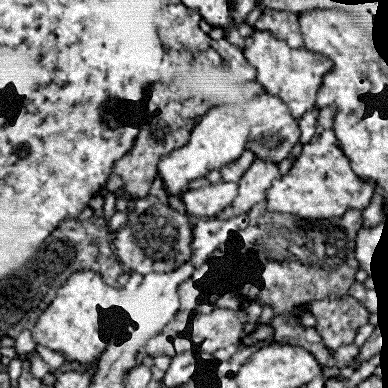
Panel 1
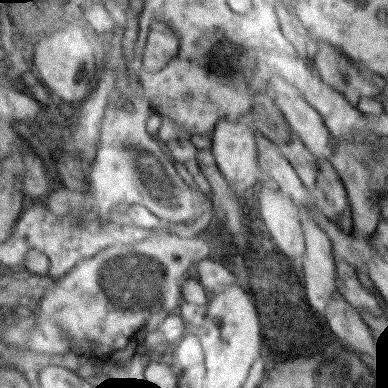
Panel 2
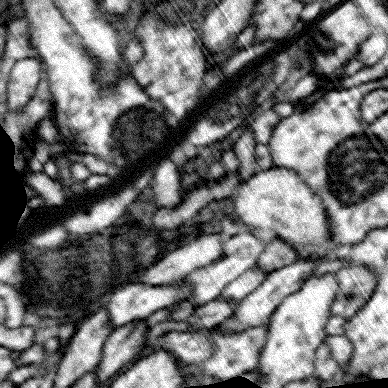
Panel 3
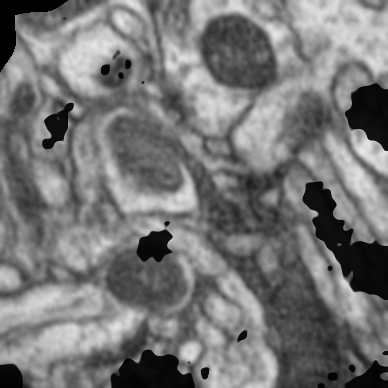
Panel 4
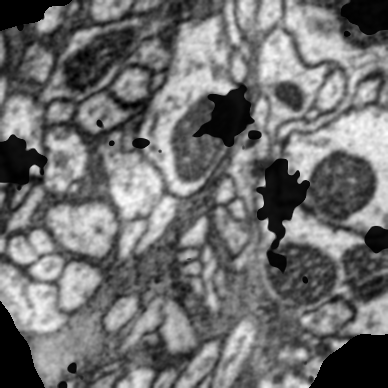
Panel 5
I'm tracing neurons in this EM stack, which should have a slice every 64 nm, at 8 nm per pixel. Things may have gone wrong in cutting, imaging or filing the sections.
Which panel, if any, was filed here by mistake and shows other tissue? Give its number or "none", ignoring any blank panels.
1

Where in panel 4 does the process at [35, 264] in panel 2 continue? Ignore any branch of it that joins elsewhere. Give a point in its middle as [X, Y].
[58, 273]

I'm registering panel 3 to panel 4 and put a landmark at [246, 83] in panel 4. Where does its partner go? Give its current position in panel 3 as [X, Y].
[331, 178]

